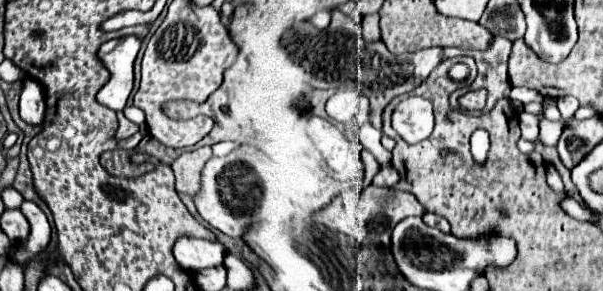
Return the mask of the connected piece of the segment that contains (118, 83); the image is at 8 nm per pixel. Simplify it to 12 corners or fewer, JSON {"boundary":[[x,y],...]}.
{"boundary":[[110,39],[98,57],[110,81],[96,101],[122,111],[132,91],[132,65],[142,39]]}

